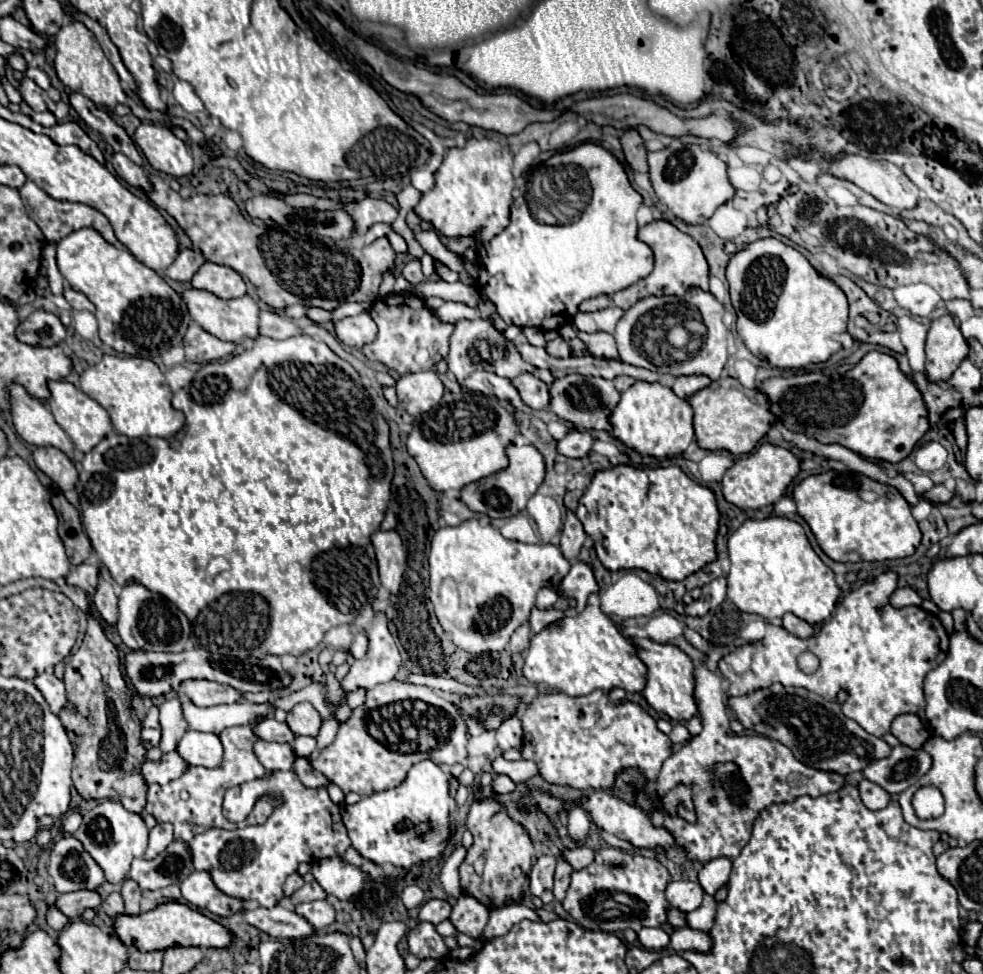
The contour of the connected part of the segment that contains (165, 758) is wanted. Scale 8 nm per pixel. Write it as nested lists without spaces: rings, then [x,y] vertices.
[[[168,752],[168,754],[162,754],[162,758],[158,762],[144,762],[142,768],[140,768],[140,774],[144,776],[146,784],[166,784],[174,778],[178,778],[186,768],[188,764],[176,754],[176,752]]]

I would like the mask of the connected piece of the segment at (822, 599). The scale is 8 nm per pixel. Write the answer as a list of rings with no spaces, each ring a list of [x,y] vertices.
[[[770,516],[764,520],[746,520],[730,538],[730,572],[728,600],[742,612],[758,614],[766,620],[782,618],[786,612],[796,614],[808,624],[830,618],[840,598],[834,572],[812,550],[804,528],[796,520]]]

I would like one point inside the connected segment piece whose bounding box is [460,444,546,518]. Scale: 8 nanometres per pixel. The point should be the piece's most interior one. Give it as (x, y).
(508, 492)

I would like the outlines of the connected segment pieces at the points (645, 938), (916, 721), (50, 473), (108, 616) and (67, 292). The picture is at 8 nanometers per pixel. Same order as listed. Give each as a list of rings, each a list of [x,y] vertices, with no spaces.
[[[642,928],[642,930],[638,932],[638,940],[640,940],[640,944],[642,944],[644,948],[656,950],[656,952],[664,950],[664,948],[668,946],[668,942],[670,942],[668,934],[666,934],[662,928]]]
[[[902,714],[896,716],[890,730],[902,744],[910,748],[920,748],[932,734],[926,726],[926,722],[918,714]]]
[[[42,446],[34,450],[34,464],[62,490],[72,490],[76,480],[78,480],[78,472],[74,462],[60,452],[58,448],[52,446]]]
[[[106,572],[100,574],[100,586],[94,594],[94,604],[96,604],[102,620],[108,626],[116,626],[116,622],[118,622],[118,596],[112,590],[112,578]]]
[[[68,284],[64,286],[64,298],[68,300],[68,304],[74,308],[74,310],[90,310],[94,312],[94,304],[90,302],[90,298],[74,288],[70,288]]]

